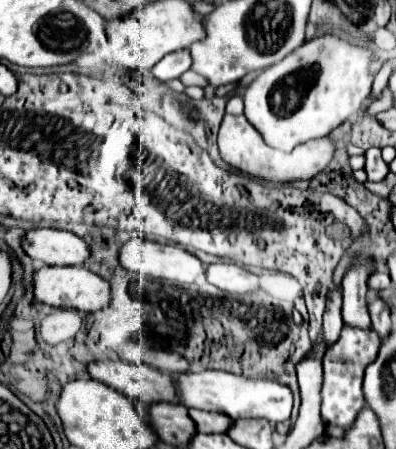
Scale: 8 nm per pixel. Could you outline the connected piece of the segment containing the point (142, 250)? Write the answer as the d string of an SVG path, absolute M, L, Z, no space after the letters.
M133 238L127 244L123 244L123 248L119 252L119 260L121 260L123 268L137 272L141 276L149 276L149 278L181 280L181 284L195 284L197 280L205 280L205 264L197 256L189 254L187 250L169 246L169 244L157 244L151 240Z

